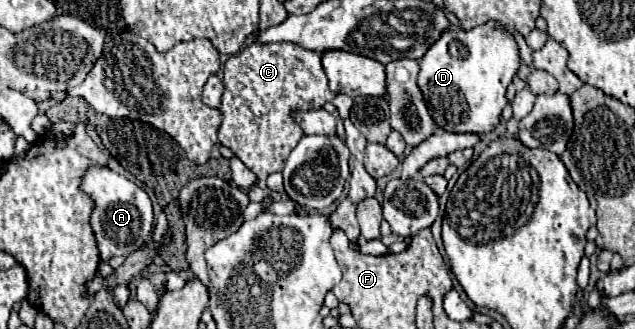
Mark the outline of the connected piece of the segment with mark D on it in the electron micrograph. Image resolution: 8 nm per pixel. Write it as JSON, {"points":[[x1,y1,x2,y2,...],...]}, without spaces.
{"points":[[498,21,474,29,446,29,420,59,418,87,438,127,450,133,492,133,508,103,504,93,520,67,518,45]]}

